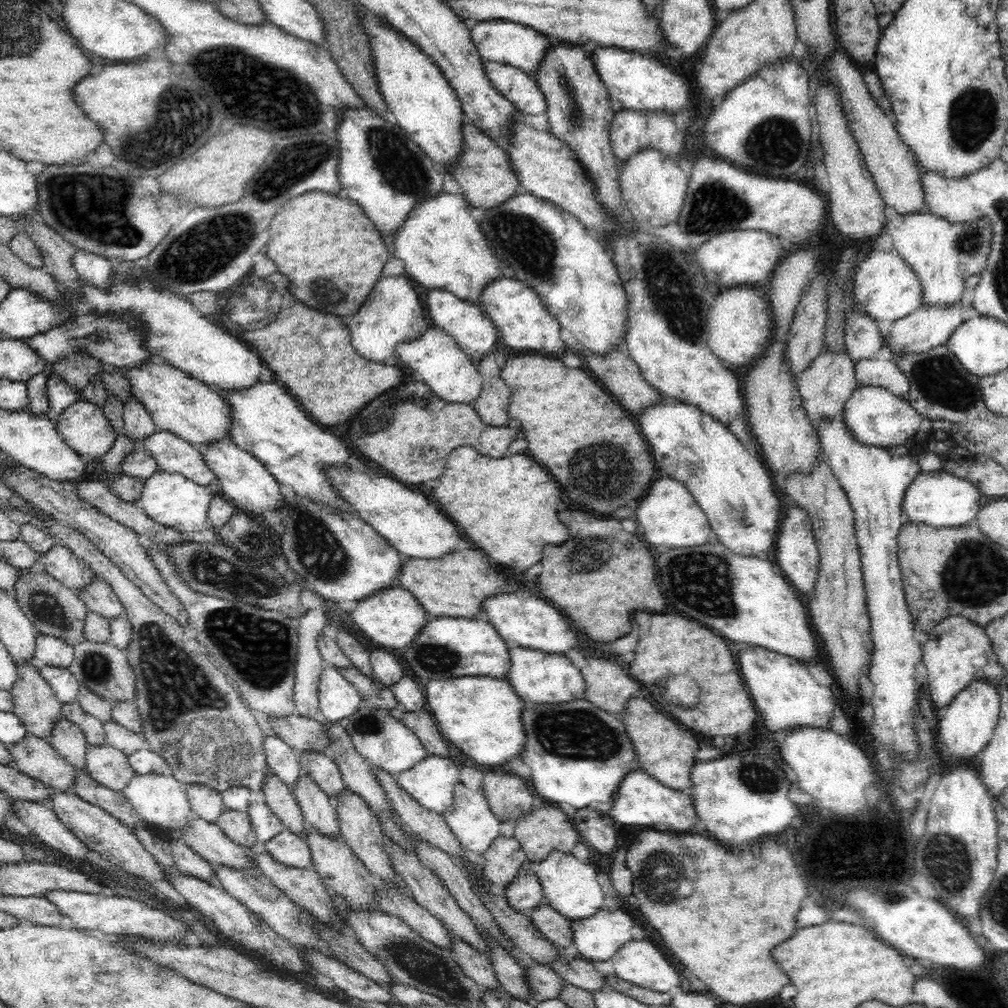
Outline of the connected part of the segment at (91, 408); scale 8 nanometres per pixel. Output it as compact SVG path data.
M82 398L53 421L64 442L84 459L103 457L118 438L104 416L103 407Z

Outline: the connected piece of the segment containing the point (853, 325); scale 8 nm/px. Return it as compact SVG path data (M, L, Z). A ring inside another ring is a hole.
M852 309L844 317L845 351L855 363L866 360L884 346L884 338L876 327L876 320L863 311Z

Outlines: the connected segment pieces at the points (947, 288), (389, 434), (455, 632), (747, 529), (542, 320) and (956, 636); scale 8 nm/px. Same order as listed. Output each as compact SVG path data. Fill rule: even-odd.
M930 210L910 215L899 215L894 220L888 220L885 232L894 241L894 249L897 254L916 273L923 292L921 301L927 306L948 306L948 304L960 302L966 279L970 276L980 275L986 268L987 254L990 250L990 242L992 242L992 222L988 221L986 217L971 222L948 222L938 215L930 213Z
M414 379L406 386L380 394L374 402L370 402L354 418L348 430L348 440L368 460L382 466L394 480L402 485L418 486L440 478L448 454L460 446L471 446L490 458L504 458L508 446L516 440L516 430L504 426L484 426L474 404L441 400L425 382ZM376 428L386 432L374 432Z
M435 617L425 622L423 629L404 647L400 656L410 666L412 674L420 676L420 683L430 680L446 680L452 676L476 675L508 681L509 647L497 630L483 617L452 618Z
M662 394L664 401L654 403L645 408L639 415L640 432L646 438L655 468L659 468L663 476L672 478L683 484L698 506L708 516L714 532L720 542L728 546L736 554L752 554L760 556L775 548L776 534L780 526L780 500L772 486L772 478L766 464L759 456L748 452L748 448L724 425L712 415L700 411L692 403L684 403Z
M512 276L500 277L489 282L488 286L481 290L476 304L483 309L483 313L495 324L499 332L502 332L503 345L516 350L528 350L534 354L567 352L568 346L560 338L559 322L544 308L537 292Z
M948 616L927 635L928 640L923 646L921 670L926 678L930 700L934 702L936 709L943 711L973 681L984 679L994 684L994 687L1005 685L1006 671L998 663L985 627L978 626L963 616Z

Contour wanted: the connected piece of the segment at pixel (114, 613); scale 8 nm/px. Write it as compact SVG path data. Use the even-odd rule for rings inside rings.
M98 576L92 578L92 582L88 582L88 586L78 592L78 596L86 603L89 612L94 612L104 618L118 618L126 613L114 589L105 579Z

